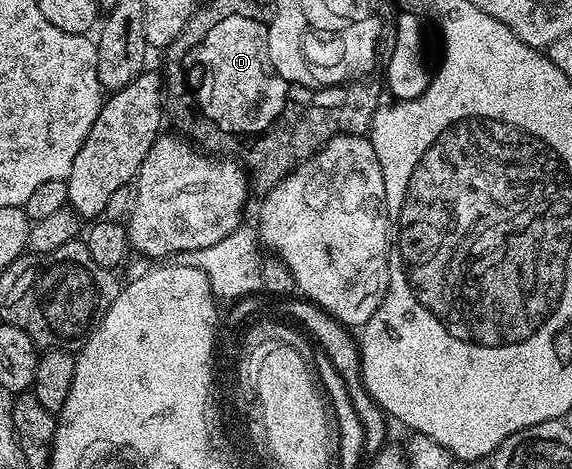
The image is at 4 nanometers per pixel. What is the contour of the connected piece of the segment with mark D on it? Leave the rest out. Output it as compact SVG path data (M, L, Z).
M258 18L229 19L219 27L215 27L205 39L205 43L192 47L188 52L191 57L191 71L187 79L193 85L197 82L195 96L202 104L201 109L227 129L246 129L250 135L258 134L264 131L282 111L281 99L285 77L276 73L272 67L267 41L268 31Z

